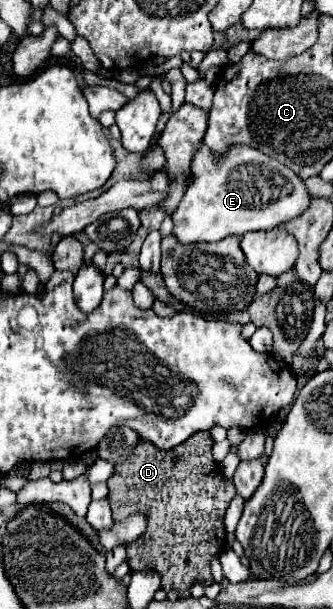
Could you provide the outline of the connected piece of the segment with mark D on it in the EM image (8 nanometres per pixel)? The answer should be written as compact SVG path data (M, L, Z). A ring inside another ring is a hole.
M209 431L195 433L189 441L169 451L141 441L107 481L115 521L125 521L135 513L147 519L143 535L125 545L129 567L133 571L157 571L165 591L177 589L183 593L189 591L195 581L203 581L205 585L213 583L209 561L225 547L221 517L237 493L217 471L211 447L213 441Z

